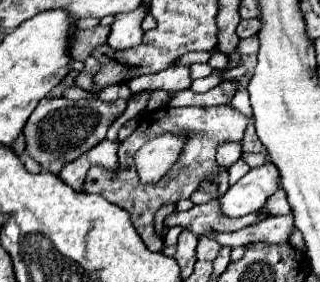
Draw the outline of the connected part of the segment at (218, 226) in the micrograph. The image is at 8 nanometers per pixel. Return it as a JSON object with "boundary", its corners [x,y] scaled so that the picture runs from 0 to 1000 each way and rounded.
{"boundary":[[[666,702],[641,723],[603,730],[584,752],[541,752],[528,773],[516,773],[522,801],[572,801],[603,816],[616,837],[634,837],[647,816],[684,816],[684,823],[728,823],[753,816],[766,801],[784,801],[797,787],[816,787],[841,773],[828,752],[791,752],[778,766],[753,773],[691,773],[691,738],[684,738],[684,702]]]}

